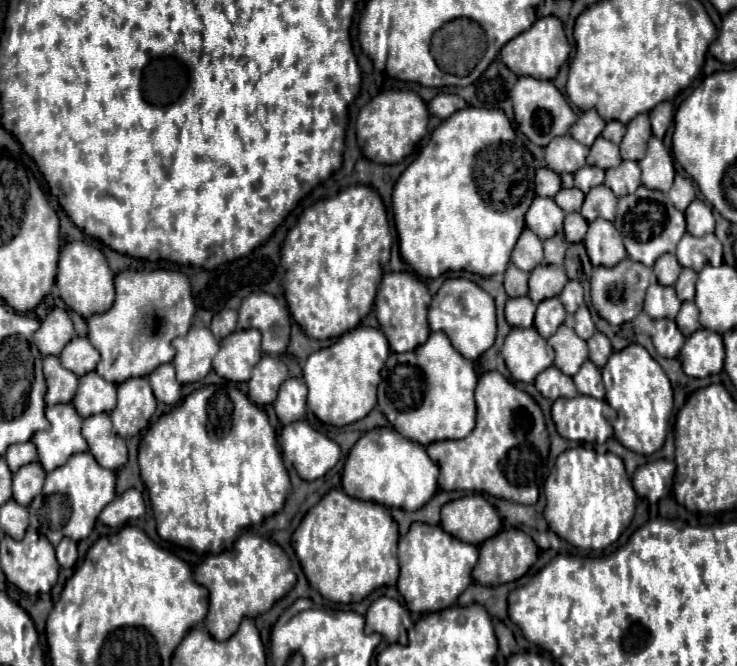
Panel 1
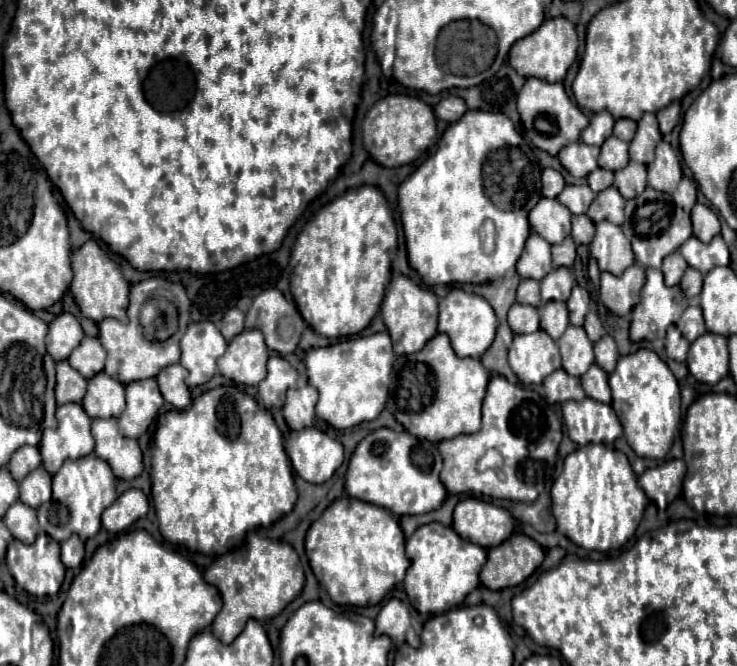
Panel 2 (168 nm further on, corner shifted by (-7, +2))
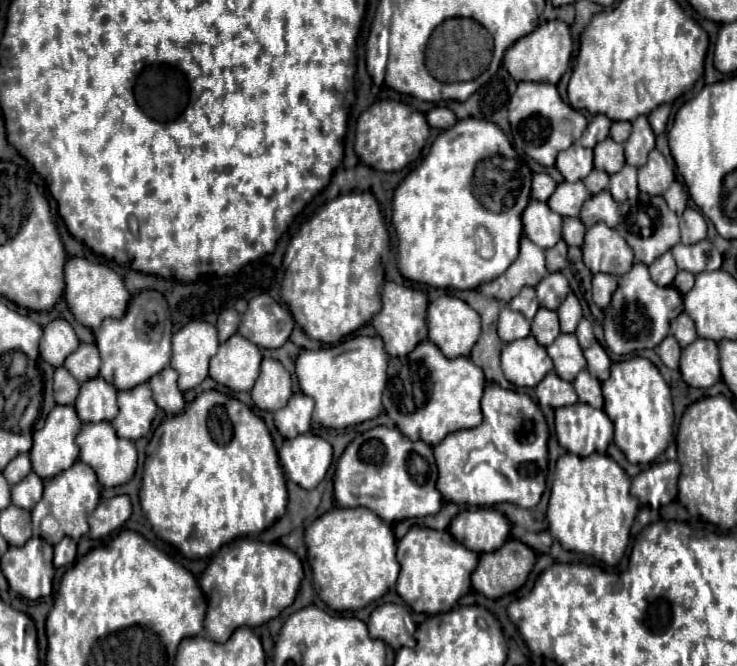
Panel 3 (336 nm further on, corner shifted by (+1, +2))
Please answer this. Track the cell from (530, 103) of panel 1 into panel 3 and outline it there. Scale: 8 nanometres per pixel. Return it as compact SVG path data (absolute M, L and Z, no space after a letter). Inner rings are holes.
M519 82L509 102L509 122L515 146L543 166L553 166L557 154L567 150L587 126L587 118L565 104L553 84L543 82Z

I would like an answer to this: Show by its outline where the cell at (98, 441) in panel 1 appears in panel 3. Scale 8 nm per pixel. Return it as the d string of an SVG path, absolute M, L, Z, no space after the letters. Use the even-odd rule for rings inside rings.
M87 422L87 424L83 424L83 428L81 428L79 436L77 436L77 444L81 448L79 460L87 462L95 470L101 486L113 488L113 486L129 482L133 478L135 468L137 468L135 444L127 442L125 438L119 438L109 422L97 422L97 424Z

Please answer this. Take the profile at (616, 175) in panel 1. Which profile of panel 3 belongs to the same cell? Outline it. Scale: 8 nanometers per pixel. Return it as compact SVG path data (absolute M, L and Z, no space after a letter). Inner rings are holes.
M625 164L617 174L611 174L609 192L617 202L625 202L627 198L637 198L637 168Z

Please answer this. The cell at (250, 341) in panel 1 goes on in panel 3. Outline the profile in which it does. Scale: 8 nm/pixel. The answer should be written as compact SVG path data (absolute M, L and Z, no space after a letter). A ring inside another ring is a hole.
M233 334L211 358L209 376L231 390L249 392L259 376L261 358L261 350L253 342L241 334Z

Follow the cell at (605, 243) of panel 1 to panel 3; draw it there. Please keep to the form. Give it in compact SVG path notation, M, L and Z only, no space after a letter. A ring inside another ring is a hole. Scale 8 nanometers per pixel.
M597 222L587 230L581 248L585 266L593 274L609 272L621 276L633 266L633 254L627 242L623 242L617 230L603 226L603 222Z

